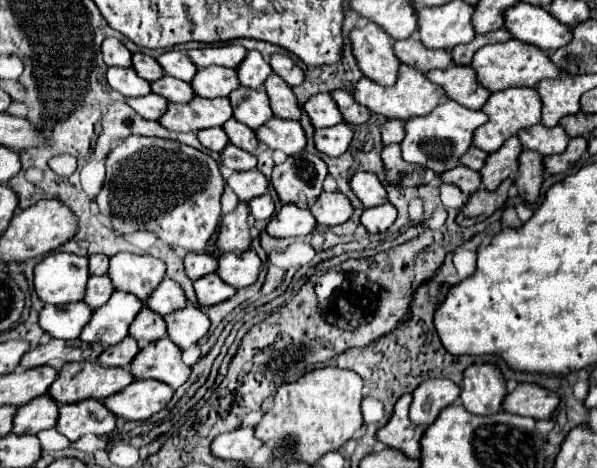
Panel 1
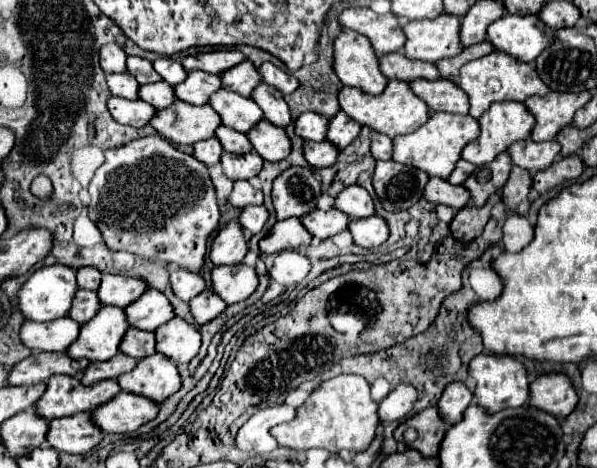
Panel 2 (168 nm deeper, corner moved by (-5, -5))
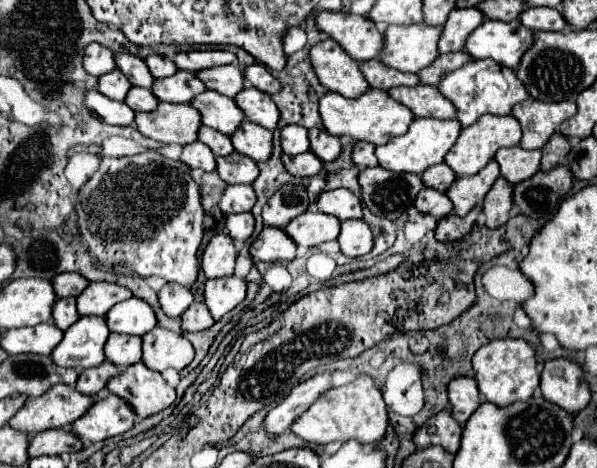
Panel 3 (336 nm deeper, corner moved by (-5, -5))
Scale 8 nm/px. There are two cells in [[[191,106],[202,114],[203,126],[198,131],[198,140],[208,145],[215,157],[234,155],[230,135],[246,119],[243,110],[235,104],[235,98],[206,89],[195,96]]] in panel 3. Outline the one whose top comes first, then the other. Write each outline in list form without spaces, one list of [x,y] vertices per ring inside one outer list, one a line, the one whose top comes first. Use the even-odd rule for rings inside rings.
[[[206,89],[206,92],[195,96],[191,106],[202,114],[202,125],[227,136],[234,134],[246,119],[243,110],[235,104],[235,98],[224,96],[215,90]]]
[[[202,126],[198,131],[198,140],[204,142],[210,147],[215,157],[228,156],[235,154],[235,148],[232,144],[230,136],[222,134],[210,128],[209,126]]]

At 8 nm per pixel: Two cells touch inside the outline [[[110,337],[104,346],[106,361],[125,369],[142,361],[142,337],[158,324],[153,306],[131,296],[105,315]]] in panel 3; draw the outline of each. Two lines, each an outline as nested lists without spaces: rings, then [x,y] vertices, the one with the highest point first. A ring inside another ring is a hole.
[[[133,295],[112,307],[105,318],[110,332],[140,337],[158,324],[153,306]]]
[[[111,332],[104,346],[106,361],[125,369],[142,361],[142,337]]]

